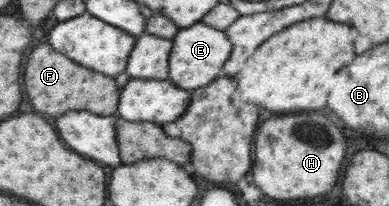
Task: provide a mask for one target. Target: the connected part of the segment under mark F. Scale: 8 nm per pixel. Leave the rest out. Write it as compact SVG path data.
M49 44L37 46L27 58L27 94L35 110L59 118L71 110L85 110L97 115L116 114L117 104L121 102L119 90L111 76L95 72L94 69L77 64L70 57L55 52Z

